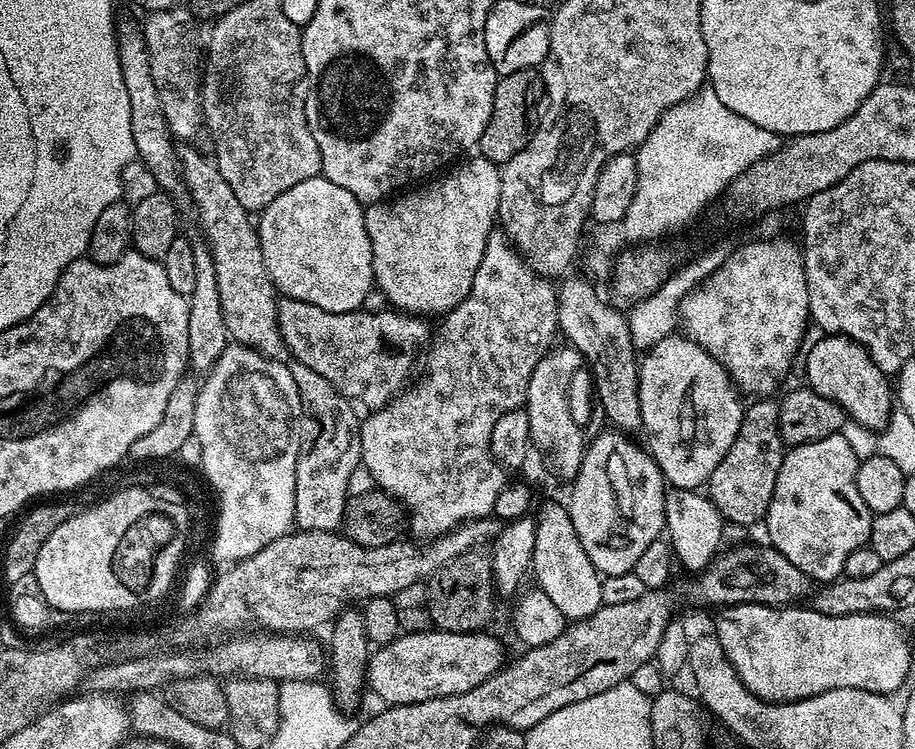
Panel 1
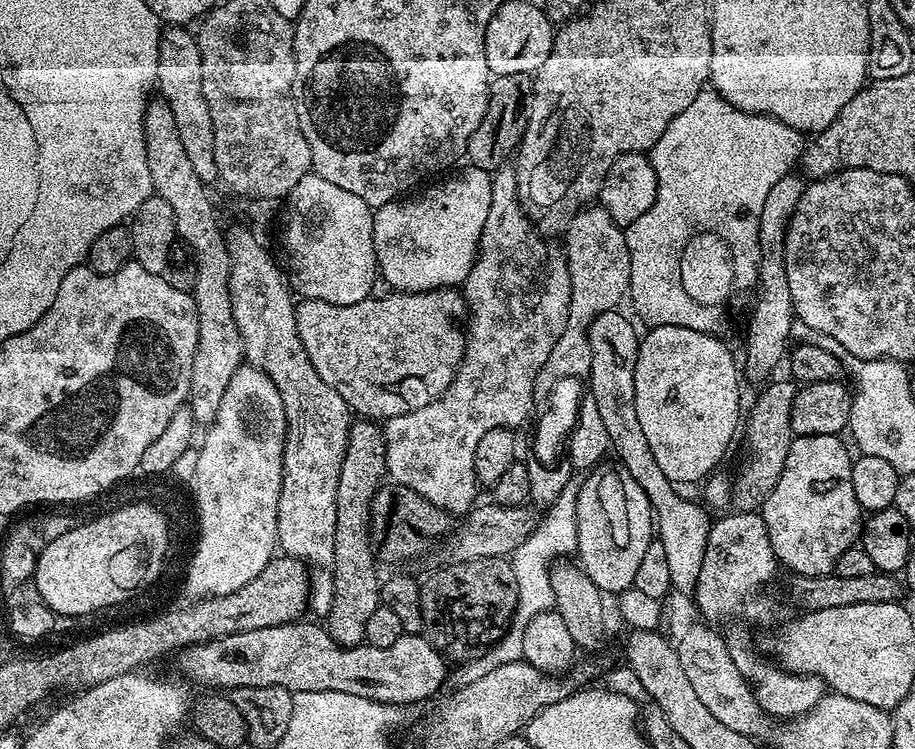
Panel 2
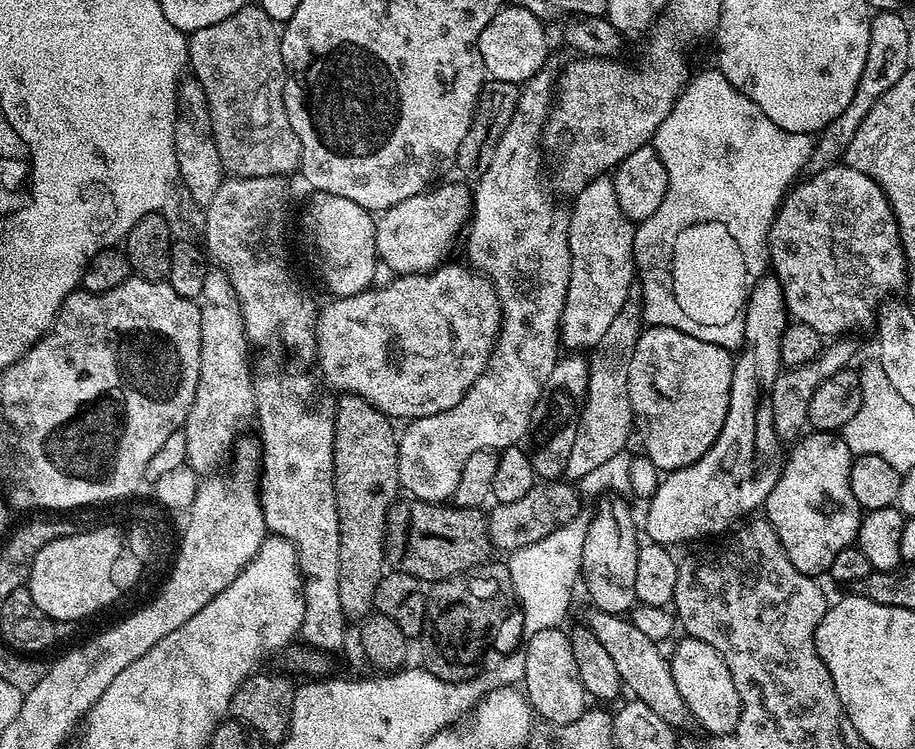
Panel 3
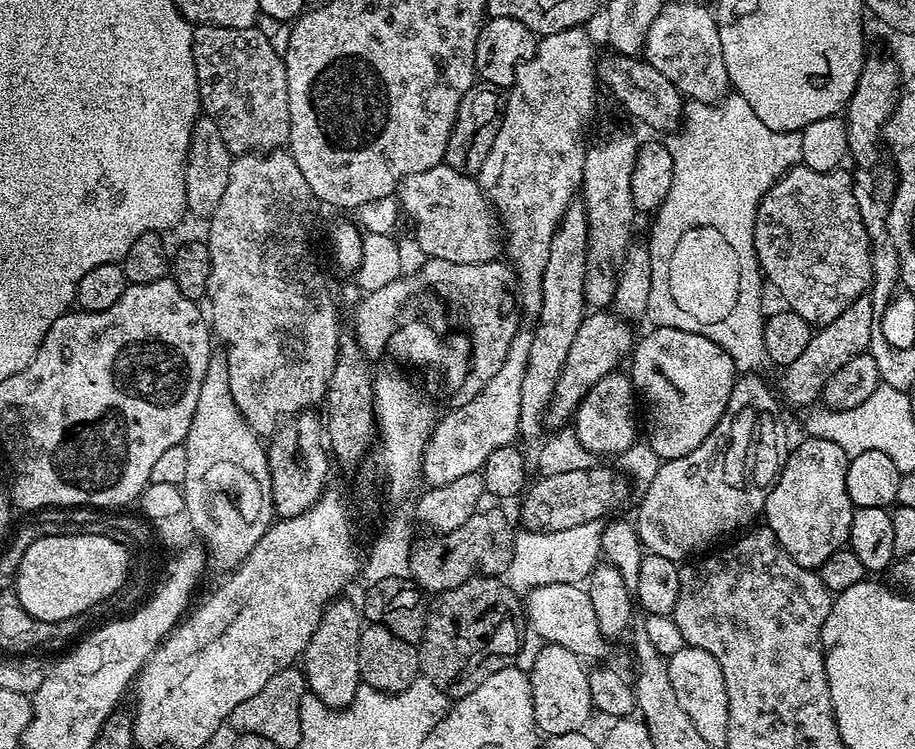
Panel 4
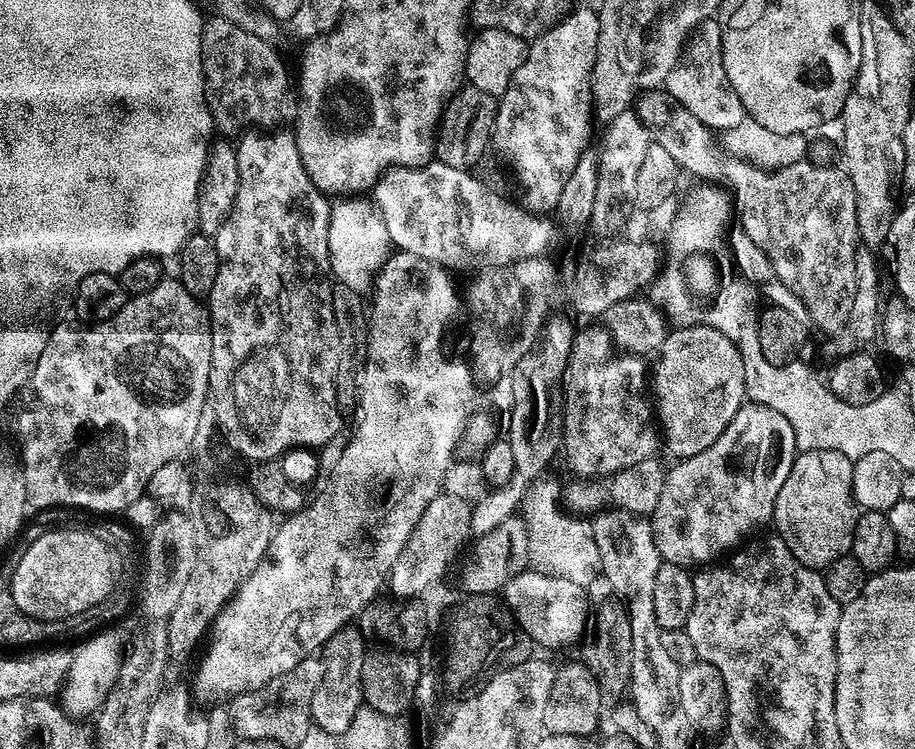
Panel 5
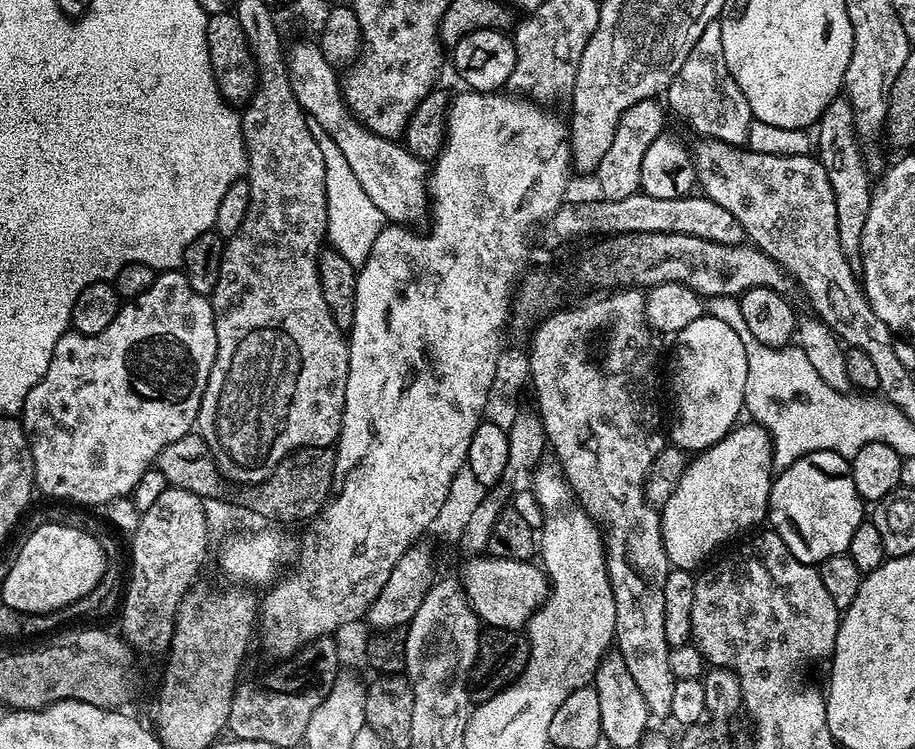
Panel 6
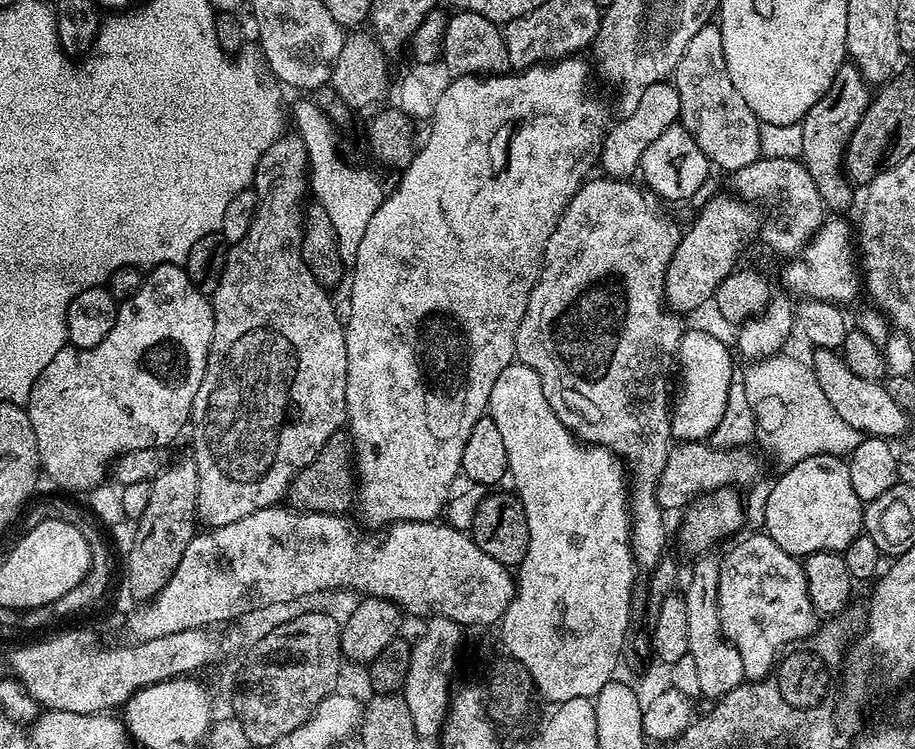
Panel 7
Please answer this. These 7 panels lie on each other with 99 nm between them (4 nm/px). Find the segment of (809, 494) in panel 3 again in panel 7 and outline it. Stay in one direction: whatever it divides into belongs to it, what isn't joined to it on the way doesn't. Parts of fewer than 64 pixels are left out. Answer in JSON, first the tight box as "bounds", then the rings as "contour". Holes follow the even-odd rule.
{"bounds":[763,455,864,558],"contour":[[[829,455],[808,457],[804,461],[798,462],[797,465],[785,467],[780,473],[782,473],[780,477],[775,477],[775,484],[770,493],[770,498],[766,499],[765,524],[763,526],[763,531],[774,542],[778,542],[778,546],[782,546],[782,550],[786,550],[791,556],[797,558],[803,558],[810,554],[814,554],[815,552],[843,553],[844,548],[850,546],[850,542],[854,542],[856,536],[861,535],[862,525],[864,523],[864,510],[862,502],[858,498],[858,494],[854,494],[854,486],[850,486],[850,470],[848,469],[847,459]]]}

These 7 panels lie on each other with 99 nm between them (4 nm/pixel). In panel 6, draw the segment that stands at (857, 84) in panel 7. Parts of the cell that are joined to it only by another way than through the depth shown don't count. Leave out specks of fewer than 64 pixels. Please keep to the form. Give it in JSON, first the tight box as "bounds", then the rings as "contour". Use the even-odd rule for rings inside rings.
{"bounds":[814,98,872,274],"contour":[[[847,98],[832,100],[830,106],[826,106],[826,110],[821,114],[815,129],[814,152],[826,170],[826,178],[830,178],[830,187],[834,189],[834,204],[838,206],[838,242],[842,246],[842,254],[846,254],[850,270],[857,274],[864,271],[860,239],[872,201],[870,180],[868,184],[870,169],[865,153],[860,153],[860,143],[862,140],[856,130],[856,119],[850,102]]]}

